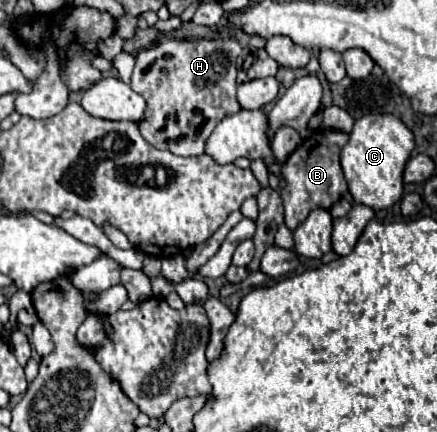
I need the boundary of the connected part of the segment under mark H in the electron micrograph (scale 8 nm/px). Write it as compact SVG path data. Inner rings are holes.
M200 39L200 41L160 41L152 49L142 49L136 57L130 87L148 103L140 125L142 137L156 149L168 149L174 155L198 157L204 155L206 141L214 127L226 117L238 113L242 107L236 101L236 59L240 43L234 39Z

